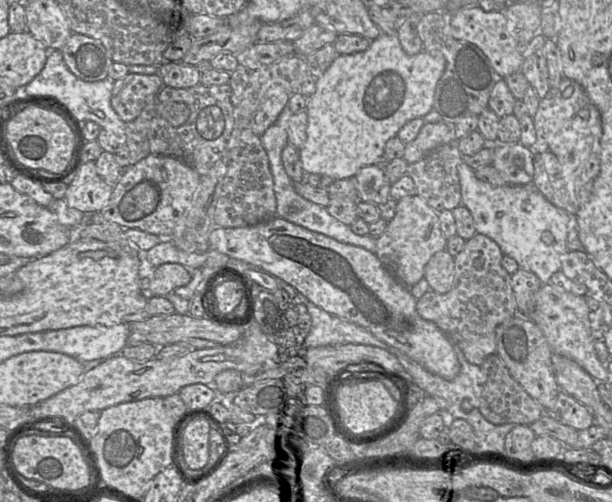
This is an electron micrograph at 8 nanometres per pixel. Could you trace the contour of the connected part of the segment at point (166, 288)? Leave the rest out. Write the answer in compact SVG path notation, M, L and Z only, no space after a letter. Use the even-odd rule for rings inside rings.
M165 263L157 266L151 274L149 297L166 296L178 287L187 285L192 279L192 271L184 265Z

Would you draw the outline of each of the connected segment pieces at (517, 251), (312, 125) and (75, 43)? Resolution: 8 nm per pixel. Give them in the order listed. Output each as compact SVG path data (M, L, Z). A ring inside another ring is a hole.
M461 163L458 167L461 205L471 213L478 234L493 239L505 256L515 259L519 268L534 273L543 284L559 272L562 258L569 251L567 238L574 228L574 215L551 204L530 185L493 186L479 180L474 169Z
M395 32L381 34L363 52L338 56L317 78L316 90L307 98L307 138L300 149L303 169L308 174L319 174L336 181L355 177L363 167L379 164L386 142L408 121L424 117L433 110L436 88L445 66L441 54L405 53Z
M72 33L61 53L70 72L86 82L108 78L114 62L100 41L82 34Z

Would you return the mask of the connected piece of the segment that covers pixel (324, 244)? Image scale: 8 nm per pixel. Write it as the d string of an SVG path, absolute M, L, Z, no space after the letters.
M280 217L239 228L214 227L209 246L232 259L260 267L295 287L326 312L369 330L432 373L453 380L461 370L457 351L433 323L419 316L417 299L365 248L310 231Z

